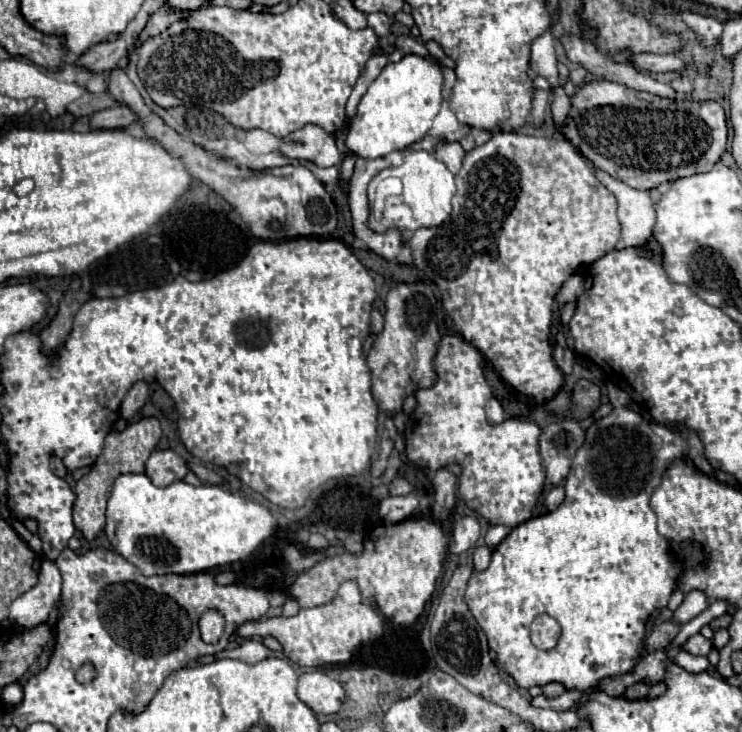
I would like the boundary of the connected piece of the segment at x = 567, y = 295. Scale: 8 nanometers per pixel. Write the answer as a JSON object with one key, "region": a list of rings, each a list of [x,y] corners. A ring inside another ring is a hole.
{"region":[[[572,274],[572,276],[564,282],[564,286],[562,286],[562,290],[558,292],[556,300],[558,300],[560,306],[564,306],[566,302],[576,302],[582,292],[584,292],[584,280],[582,280],[582,276]]]}

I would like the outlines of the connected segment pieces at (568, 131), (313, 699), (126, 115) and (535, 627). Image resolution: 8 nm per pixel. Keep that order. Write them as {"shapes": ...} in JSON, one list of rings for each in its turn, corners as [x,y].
{"shapes":[[[[594,80],[570,96],[572,108],[558,132],[596,168],[636,190],[708,172],[726,150],[726,116],[718,102],[658,98],[628,86]]],[[[322,670],[306,672],[298,678],[298,698],[316,714],[334,714],[344,700],[342,686]]],[[[118,104],[114,108],[100,110],[100,112],[96,112],[92,116],[92,128],[104,128],[104,130],[110,130],[110,128],[126,128],[132,122],[136,122],[136,114],[126,104]]],[[[548,614],[536,617],[536,620],[530,626],[530,632],[532,632],[532,644],[536,648],[542,648],[542,650],[554,648],[556,642],[558,642],[558,638],[560,638],[560,626],[558,626],[558,622],[548,616]]]]}

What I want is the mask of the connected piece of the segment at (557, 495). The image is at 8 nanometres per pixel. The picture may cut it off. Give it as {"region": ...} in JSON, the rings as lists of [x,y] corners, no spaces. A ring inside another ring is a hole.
{"region":[[[554,486],[546,494],[546,500],[544,502],[546,502],[548,510],[554,510],[554,508],[558,508],[562,504],[562,500],[564,500],[564,486]]]}

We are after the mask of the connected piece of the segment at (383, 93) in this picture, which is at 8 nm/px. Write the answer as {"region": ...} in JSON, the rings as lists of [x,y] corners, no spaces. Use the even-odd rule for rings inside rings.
{"region":[[[406,54],[400,62],[388,62],[358,104],[358,114],[346,136],[346,148],[362,158],[380,158],[396,148],[420,142],[440,110],[442,82],[442,68],[430,56]]]}

